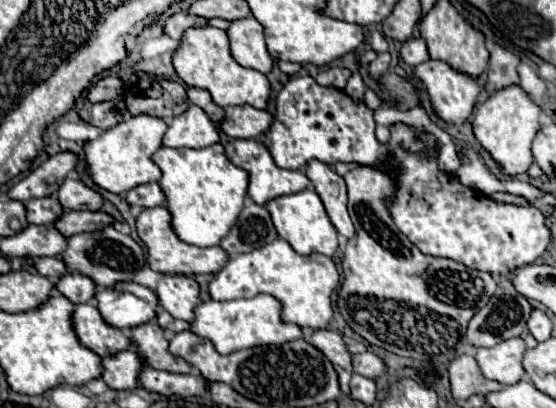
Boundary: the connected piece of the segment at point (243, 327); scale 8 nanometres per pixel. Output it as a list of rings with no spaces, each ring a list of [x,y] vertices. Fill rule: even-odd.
[[[258,294],[254,298],[228,300],[228,302],[210,300],[196,306],[196,320],[192,322],[192,332],[212,340],[220,354],[230,354],[234,350],[244,350],[252,346],[284,344],[298,340],[302,336],[302,332],[298,334],[298,326],[282,322],[280,314],[282,314],[282,302],[270,294]]]

